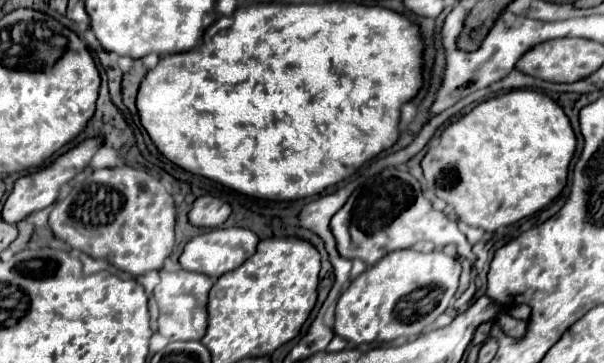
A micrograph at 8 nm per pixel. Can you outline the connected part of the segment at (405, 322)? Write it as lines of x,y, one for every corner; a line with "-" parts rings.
411,248
395,250
351,280
349,288
337,300
333,330
353,344
373,340
389,342
399,336
415,336
445,312
457,292
459,274
461,264
445,252
433,250
423,254

